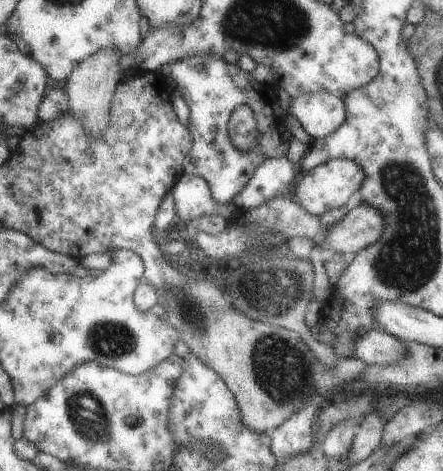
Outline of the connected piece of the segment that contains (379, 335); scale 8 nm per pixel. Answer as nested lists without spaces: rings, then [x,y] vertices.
[[[370,329],[362,331],[352,339],[352,351],[350,358],[358,359],[364,364],[388,365],[406,353],[400,340],[384,331]]]

